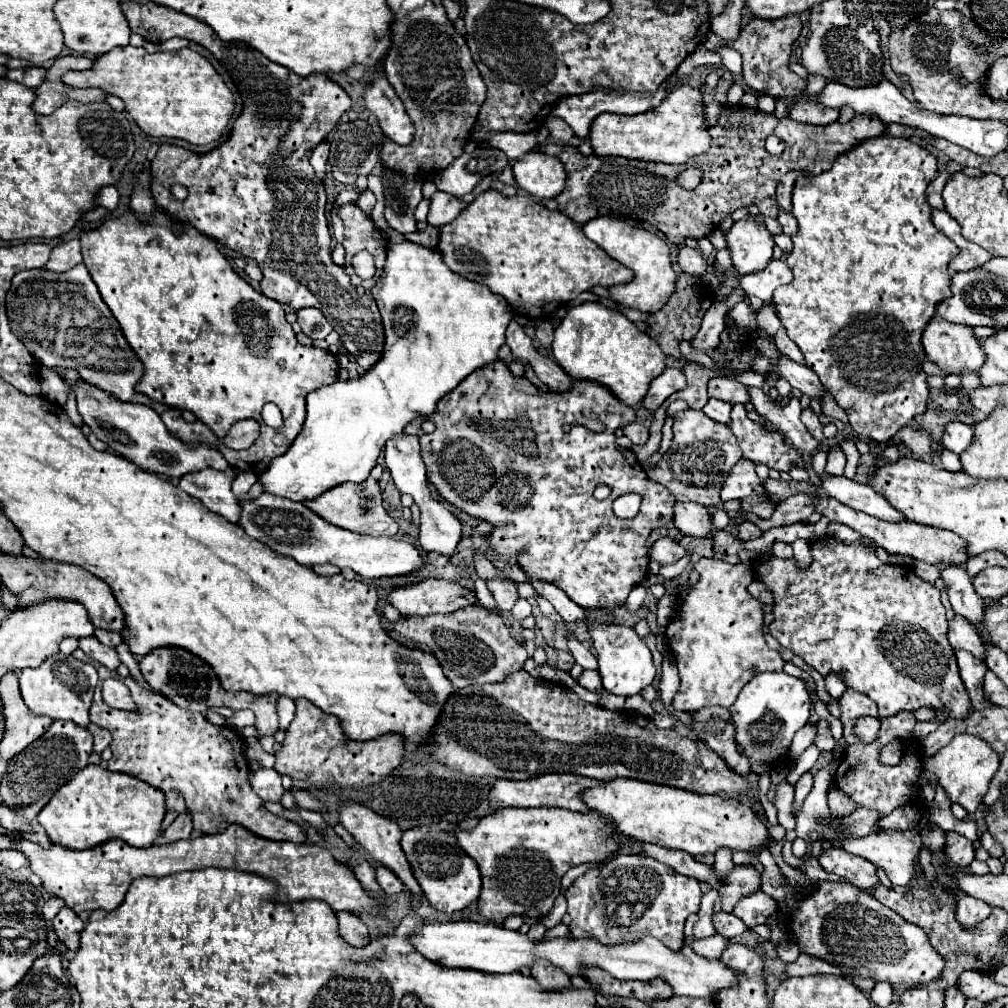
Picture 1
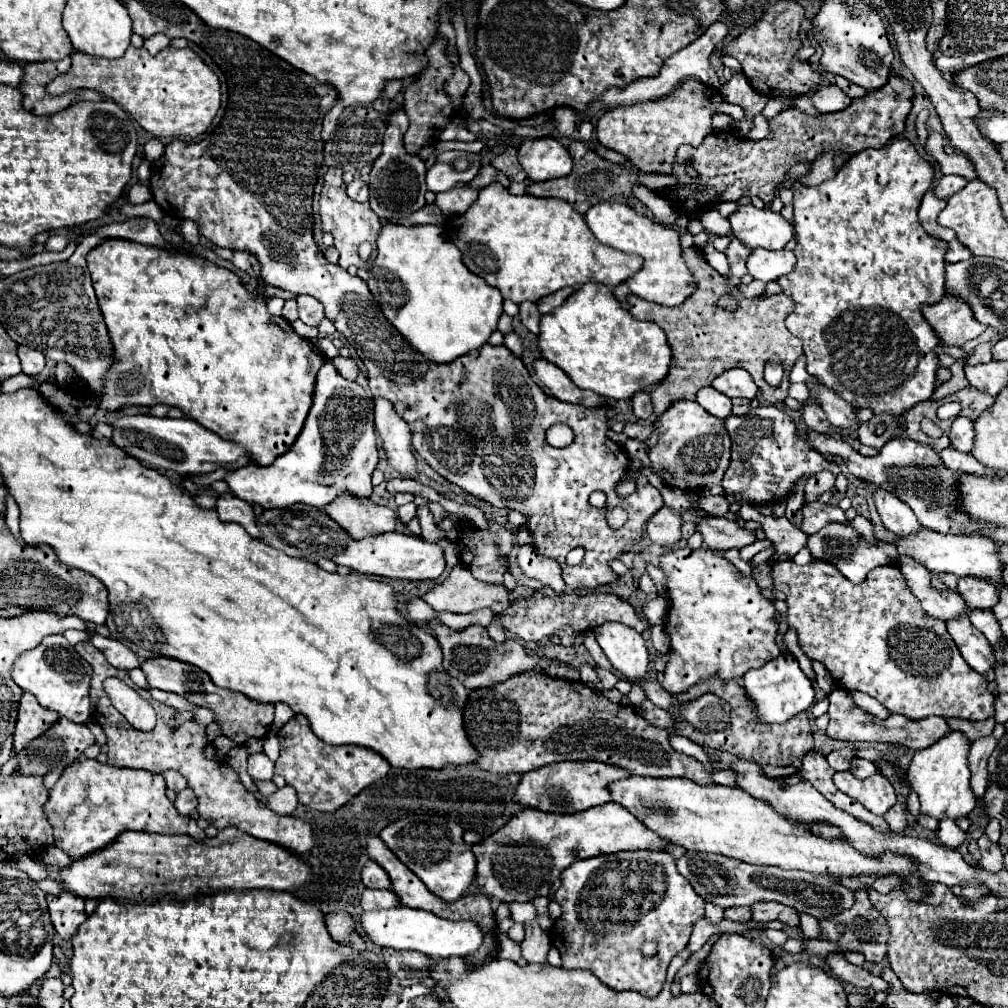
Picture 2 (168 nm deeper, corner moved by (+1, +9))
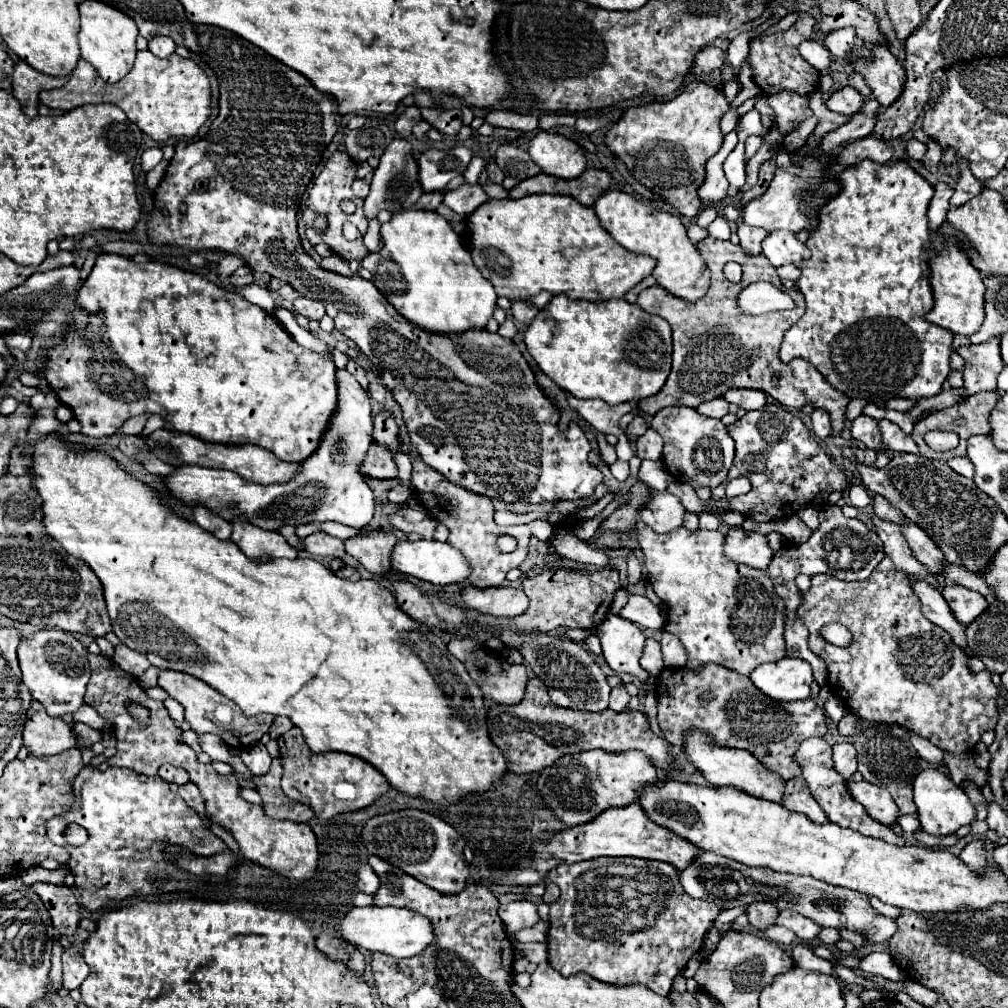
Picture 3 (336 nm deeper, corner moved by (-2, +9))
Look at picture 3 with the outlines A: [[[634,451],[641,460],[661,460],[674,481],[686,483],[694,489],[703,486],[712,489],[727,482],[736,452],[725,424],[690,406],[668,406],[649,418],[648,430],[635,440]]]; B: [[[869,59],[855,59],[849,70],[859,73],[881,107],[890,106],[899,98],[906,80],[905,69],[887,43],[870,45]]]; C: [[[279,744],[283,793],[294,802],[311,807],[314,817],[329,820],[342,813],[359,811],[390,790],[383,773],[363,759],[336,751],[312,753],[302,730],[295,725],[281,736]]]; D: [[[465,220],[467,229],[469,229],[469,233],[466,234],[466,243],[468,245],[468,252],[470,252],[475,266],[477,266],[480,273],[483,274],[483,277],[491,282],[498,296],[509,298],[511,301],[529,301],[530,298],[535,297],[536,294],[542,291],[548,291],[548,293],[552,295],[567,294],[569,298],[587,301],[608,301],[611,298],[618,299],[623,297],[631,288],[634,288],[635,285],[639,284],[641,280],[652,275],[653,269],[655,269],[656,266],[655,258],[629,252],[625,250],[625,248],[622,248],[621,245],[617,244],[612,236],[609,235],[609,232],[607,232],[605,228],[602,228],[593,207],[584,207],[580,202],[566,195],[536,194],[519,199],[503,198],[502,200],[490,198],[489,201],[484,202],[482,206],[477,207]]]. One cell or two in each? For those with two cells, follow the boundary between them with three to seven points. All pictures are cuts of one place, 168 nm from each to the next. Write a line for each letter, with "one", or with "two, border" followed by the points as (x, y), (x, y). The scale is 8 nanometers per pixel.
A: two, border (649, 427), (662, 438), (661, 459)
B: one
C: one
D: one

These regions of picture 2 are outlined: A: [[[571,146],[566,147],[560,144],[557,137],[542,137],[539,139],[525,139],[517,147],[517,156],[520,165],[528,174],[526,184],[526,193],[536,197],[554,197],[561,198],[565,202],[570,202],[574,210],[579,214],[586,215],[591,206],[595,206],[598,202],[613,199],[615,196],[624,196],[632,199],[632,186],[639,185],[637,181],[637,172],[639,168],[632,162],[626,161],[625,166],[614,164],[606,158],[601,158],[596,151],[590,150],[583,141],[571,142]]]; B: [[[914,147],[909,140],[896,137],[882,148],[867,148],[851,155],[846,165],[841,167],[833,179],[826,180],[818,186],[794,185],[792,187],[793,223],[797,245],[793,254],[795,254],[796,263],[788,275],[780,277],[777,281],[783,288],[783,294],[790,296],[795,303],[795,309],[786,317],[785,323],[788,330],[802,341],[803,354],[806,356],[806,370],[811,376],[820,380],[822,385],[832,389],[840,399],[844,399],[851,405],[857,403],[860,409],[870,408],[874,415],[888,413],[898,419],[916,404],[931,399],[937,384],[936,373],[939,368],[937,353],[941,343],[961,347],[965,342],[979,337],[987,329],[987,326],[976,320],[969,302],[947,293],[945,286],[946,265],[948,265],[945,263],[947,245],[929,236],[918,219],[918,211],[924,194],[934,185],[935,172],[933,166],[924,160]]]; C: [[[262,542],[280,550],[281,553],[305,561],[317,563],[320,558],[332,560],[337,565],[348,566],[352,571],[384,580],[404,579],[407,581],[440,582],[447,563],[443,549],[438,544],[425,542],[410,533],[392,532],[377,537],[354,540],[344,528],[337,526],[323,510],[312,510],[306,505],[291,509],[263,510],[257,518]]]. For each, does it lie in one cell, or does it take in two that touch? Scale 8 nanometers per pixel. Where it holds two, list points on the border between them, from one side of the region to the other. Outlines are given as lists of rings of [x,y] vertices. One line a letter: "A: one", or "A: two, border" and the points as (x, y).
A: two, border (569, 148), (568, 151), (573, 165), (566, 175), (542, 181), (528, 180)
B: two, border (947, 294), (938, 301), (924, 304), (920, 308), (924, 319), (941, 342)
C: one

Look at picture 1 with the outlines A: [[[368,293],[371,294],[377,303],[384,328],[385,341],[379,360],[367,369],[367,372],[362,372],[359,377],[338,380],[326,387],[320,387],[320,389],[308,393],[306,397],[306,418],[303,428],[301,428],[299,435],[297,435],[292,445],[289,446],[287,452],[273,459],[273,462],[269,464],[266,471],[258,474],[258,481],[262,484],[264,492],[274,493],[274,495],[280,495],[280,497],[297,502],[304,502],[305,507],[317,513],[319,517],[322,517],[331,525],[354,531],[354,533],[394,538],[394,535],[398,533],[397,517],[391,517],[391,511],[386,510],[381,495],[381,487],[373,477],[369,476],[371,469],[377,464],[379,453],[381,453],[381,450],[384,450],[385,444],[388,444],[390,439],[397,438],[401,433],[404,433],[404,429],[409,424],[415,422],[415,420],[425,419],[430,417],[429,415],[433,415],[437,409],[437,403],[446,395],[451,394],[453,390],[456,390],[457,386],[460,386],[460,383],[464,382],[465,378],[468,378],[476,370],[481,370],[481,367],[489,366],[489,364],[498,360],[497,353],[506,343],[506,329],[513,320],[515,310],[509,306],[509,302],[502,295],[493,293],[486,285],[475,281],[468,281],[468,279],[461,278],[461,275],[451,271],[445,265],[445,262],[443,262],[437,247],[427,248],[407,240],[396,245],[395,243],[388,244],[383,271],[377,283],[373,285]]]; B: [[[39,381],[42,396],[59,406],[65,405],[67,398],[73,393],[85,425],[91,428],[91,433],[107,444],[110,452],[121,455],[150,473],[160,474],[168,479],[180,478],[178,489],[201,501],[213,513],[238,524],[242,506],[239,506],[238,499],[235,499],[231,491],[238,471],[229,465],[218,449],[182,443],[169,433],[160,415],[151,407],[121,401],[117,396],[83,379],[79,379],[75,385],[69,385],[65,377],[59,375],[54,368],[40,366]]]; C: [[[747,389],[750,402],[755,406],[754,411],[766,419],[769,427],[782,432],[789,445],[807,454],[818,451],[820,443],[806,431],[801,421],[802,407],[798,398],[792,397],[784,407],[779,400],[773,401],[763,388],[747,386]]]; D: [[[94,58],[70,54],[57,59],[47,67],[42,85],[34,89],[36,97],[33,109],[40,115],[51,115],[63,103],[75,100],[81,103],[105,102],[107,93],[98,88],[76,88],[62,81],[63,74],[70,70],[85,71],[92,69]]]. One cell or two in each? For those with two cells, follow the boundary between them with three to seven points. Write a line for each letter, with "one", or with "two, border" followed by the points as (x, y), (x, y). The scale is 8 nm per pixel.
A: two, border (369, 477), (361, 482), (341, 482), (328, 487), (314, 498), (307, 499), (304, 502)
B: two, border (229, 465), (224, 470), (206, 467), (185, 472), (179, 477)
C: one
D: one

